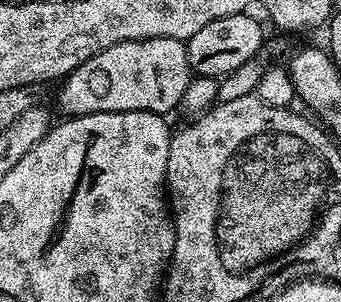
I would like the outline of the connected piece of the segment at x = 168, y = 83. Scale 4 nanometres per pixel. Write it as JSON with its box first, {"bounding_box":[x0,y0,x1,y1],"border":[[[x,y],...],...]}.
{"bounding_box":[58,37,193,116],"border":[[[157,37],[134,39],[109,45],[73,69],[58,84],[59,105],[63,115],[92,115],[106,111],[151,111],[166,116],[183,99],[193,72],[187,44],[181,39]]]}

